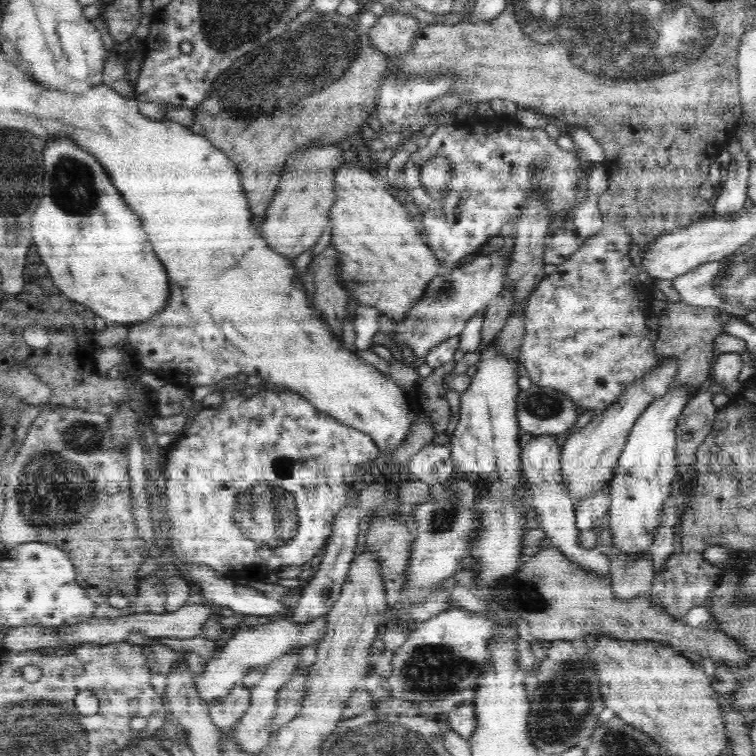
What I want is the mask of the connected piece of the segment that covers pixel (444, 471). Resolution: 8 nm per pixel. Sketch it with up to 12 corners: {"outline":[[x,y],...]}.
{"outline":[[432,444],[410,458],[415,480],[435,486],[455,476],[451,448]]}

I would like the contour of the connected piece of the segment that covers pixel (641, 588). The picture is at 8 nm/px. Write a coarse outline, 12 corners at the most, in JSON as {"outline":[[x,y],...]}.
{"outline":[[612,546],[611,586],[616,599],[650,595],[656,572],[649,551],[628,559]]}

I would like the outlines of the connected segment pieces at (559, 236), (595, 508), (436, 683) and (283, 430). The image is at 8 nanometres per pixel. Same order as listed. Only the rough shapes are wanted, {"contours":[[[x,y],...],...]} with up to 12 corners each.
{"contours":[[[571,226],[546,241],[545,264],[562,264],[581,245]],[[610,481],[580,500],[574,514],[578,530],[606,527]],[[456,606],[416,622],[392,654],[390,698],[474,689],[498,633]],[[291,390],[166,448],[181,563],[310,563],[380,452]]]}

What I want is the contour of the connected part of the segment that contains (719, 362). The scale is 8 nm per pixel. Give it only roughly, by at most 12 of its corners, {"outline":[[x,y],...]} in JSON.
{"outline":[[739,352],[716,354],[711,382],[733,398],[742,389]]}

